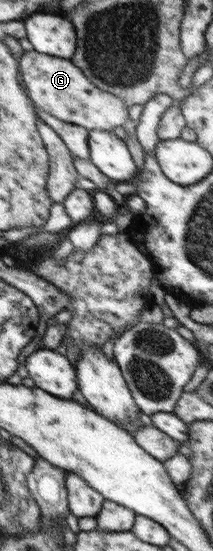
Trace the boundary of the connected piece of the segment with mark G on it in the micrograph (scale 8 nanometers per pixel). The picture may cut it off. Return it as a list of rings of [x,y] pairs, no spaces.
[[[35,50],[25,52],[18,62],[23,75],[25,89],[37,109],[88,130],[113,131],[117,126],[124,127],[130,118],[129,107],[112,93],[99,89],[70,60],[53,57]]]

